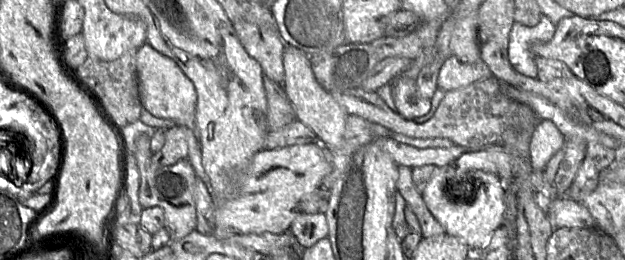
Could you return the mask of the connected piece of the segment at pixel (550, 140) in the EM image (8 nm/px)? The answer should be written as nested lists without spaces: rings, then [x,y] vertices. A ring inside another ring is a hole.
[[[540,120],[530,143],[530,160],[534,170],[543,172],[550,159],[563,147],[566,137],[553,121]]]

